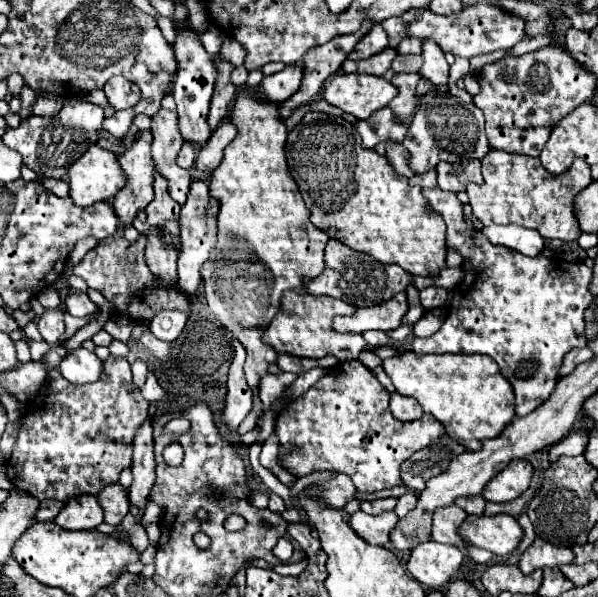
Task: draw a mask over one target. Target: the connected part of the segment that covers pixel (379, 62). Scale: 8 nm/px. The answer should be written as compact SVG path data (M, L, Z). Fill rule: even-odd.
M387 47L383 49L381 53L373 55L371 59L365 59L365 61L351 61L351 59L345 59L341 65L343 73L369 73L369 75L383 75L389 67L391 67L391 61L397 57L397 51Z

